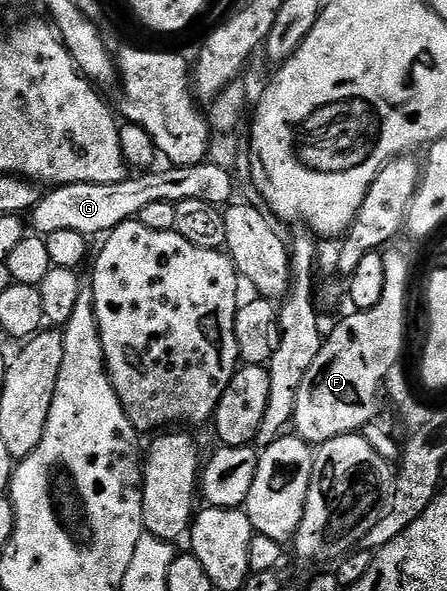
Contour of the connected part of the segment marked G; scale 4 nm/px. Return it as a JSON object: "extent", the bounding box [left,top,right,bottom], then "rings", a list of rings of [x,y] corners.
{"extent":[31,161,234,237],"rings":[[[210,161],[190,167],[170,166],[169,171],[157,170],[138,174],[138,179],[126,177],[121,183],[69,183],[66,187],[46,190],[41,196],[41,202],[31,212],[32,230],[42,237],[59,233],[63,229],[75,229],[75,233],[83,233],[86,237],[101,237],[119,225],[136,220],[141,211],[155,201],[176,204],[183,201],[207,201],[214,205],[225,205],[233,199],[234,172]]]}

